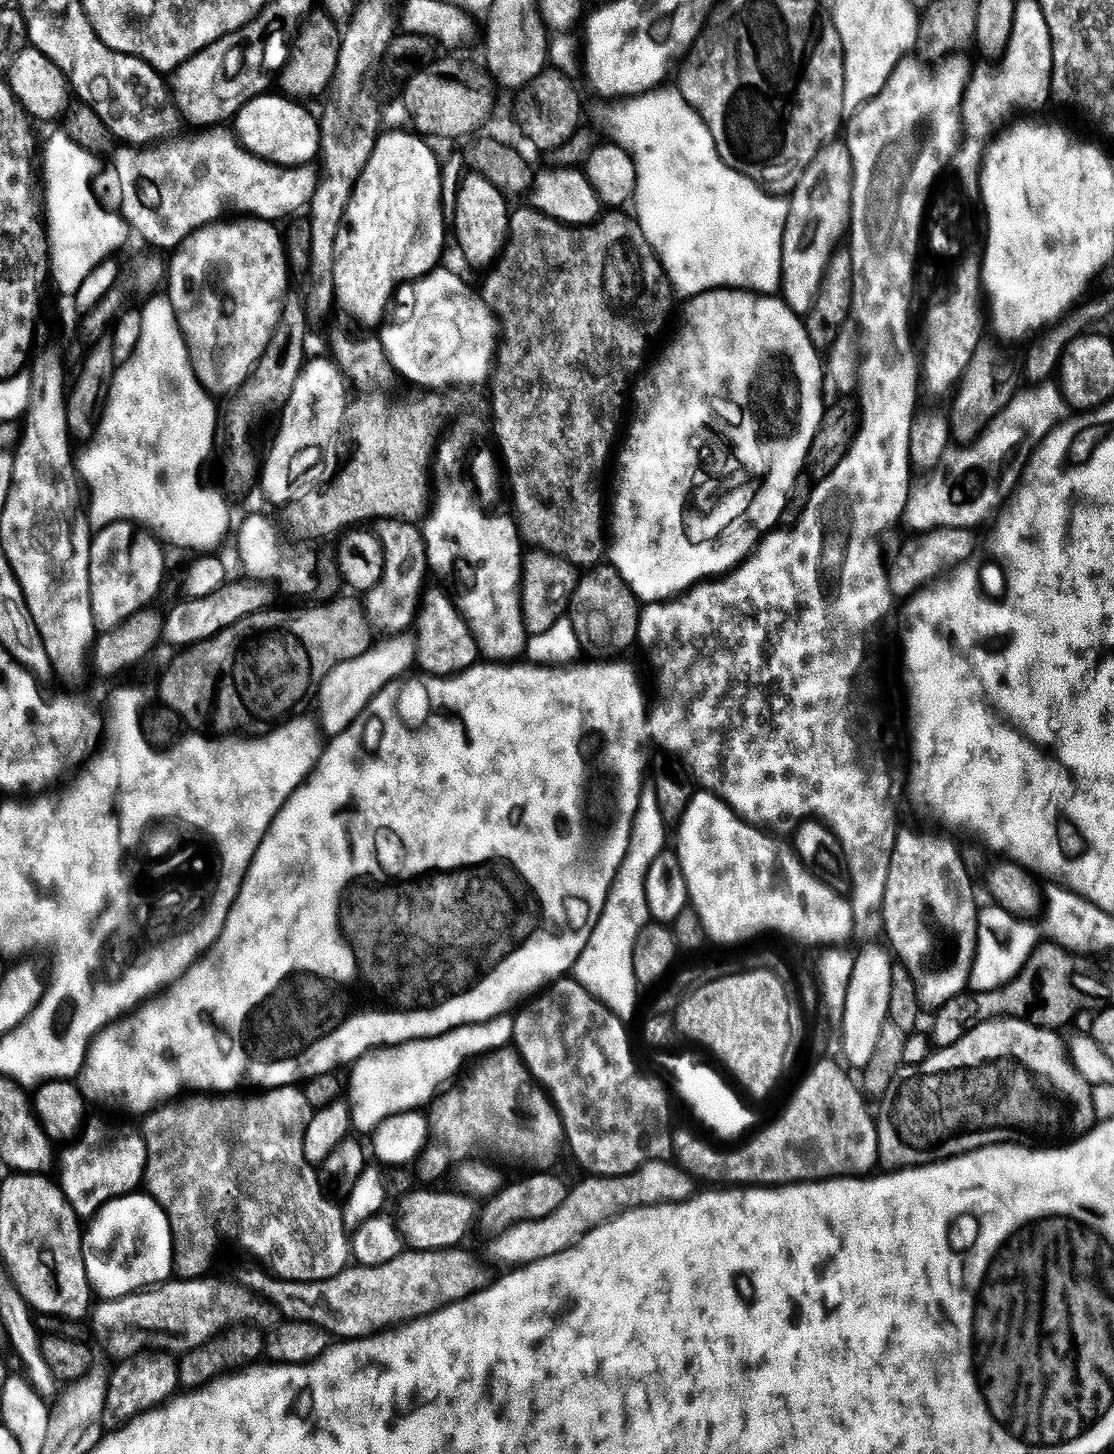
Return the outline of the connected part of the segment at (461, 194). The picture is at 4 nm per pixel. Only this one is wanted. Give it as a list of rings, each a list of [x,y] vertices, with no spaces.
[[[468,174],[459,181],[456,194],[454,218],[456,218],[456,240],[460,243],[460,252],[468,264],[476,268],[487,269],[495,265],[503,253],[505,244],[509,243],[508,221],[510,207],[504,201],[501,189],[481,175]]]

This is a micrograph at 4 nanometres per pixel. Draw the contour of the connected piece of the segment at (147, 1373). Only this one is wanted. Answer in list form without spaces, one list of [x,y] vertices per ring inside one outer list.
[[[144,1350],[141,1356],[129,1355],[128,1359],[112,1368],[108,1381],[108,1397],[105,1402],[102,1424],[108,1430],[123,1428],[131,1420],[143,1416],[154,1408],[168,1403],[180,1388],[180,1365],[175,1355],[163,1350]]]

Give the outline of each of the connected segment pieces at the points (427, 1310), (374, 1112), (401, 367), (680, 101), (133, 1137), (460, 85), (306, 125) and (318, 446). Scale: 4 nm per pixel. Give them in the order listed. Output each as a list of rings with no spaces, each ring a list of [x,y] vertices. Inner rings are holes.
[[[460,1246],[443,1248],[437,1252],[405,1250],[398,1258],[382,1266],[349,1266],[334,1278],[322,1282],[282,1280],[267,1270],[244,1272],[238,1276],[238,1280],[244,1287],[270,1301],[283,1319],[310,1322],[326,1330],[329,1337],[339,1338],[341,1341],[358,1340],[362,1336],[371,1336],[381,1330],[391,1330],[399,1325],[409,1324],[411,1320],[420,1320],[423,1316],[432,1316],[441,1308],[467,1300],[469,1296],[476,1295],[493,1283],[494,1275],[492,1276],[491,1270],[474,1253],[463,1252],[464,1250]]]
[[[507,1012],[486,1023],[468,1024],[460,1028],[453,1028],[438,1037],[413,1040],[412,1052],[408,1052],[410,1050],[410,1041],[408,1041],[404,1044],[404,1060],[402,1062],[400,1062],[402,1052],[397,1052],[394,1046],[365,1053],[351,1065],[351,1087],[348,1090],[348,1096],[351,1100],[349,1103],[353,1129],[366,1134],[366,1136],[375,1132],[382,1120],[382,1112],[386,1110],[386,1108],[376,1108],[376,1106],[384,1106],[384,1104],[396,1106],[398,1104],[398,1108],[388,1108],[391,1116],[413,1111],[414,1104],[420,1103],[426,1093],[430,1094],[436,1086],[442,1085],[452,1072],[459,1068],[460,1064],[474,1056],[478,1058],[507,1047],[513,1041],[514,1020],[515,1017]],[[402,1082],[404,1082],[404,1092],[402,1092]],[[392,1086],[398,1086],[398,1088],[392,1090]]]
[[[443,270],[428,273],[415,288],[416,301],[412,304],[412,313],[401,324],[389,323],[383,329],[385,332],[380,332],[378,336],[395,371],[403,379],[405,376],[410,383],[421,384],[424,390],[451,389],[448,380],[453,380],[456,385],[460,380],[468,381],[470,386],[477,386],[483,380],[485,383],[493,371],[494,357],[498,352],[498,320],[483,295],[480,295],[477,289],[475,292],[474,289],[468,288],[462,277]]]
[[[664,86],[654,90],[654,110],[650,110],[650,92],[644,93],[629,99],[623,106],[628,109],[628,120],[632,120],[632,124],[628,124],[628,128],[624,128],[624,132],[628,132],[628,140],[620,145],[622,149],[625,144],[628,147],[623,150],[630,157],[630,160],[640,160],[640,213],[636,216],[644,216],[644,228],[648,228],[648,236],[652,236],[652,247],[660,248],[660,252],[664,252],[664,259],[668,260],[668,267],[672,268],[672,275],[676,276],[676,282],[671,286],[677,293],[686,292],[688,296],[699,294],[701,291],[717,289],[721,286],[727,286],[735,289],[747,289],[750,292],[759,294],[776,294],[781,291],[782,281],[784,279],[784,262],[783,262],[783,231],[786,230],[787,216],[789,210],[789,201],[775,200],[772,196],[767,196],[765,189],[757,184],[755,180],[751,180],[749,176],[742,175],[738,170],[734,170],[730,166],[726,166],[718,154],[718,150],[714,146],[714,134],[710,134],[710,130],[706,126],[706,122],[702,122],[702,118],[690,105],[686,102],[684,95],[680,91],[676,91],[672,102],[668,100],[668,110],[664,110]],[[688,208],[692,208],[692,224],[688,224]],[[688,240],[692,240],[692,248],[700,248],[700,252],[692,252],[692,264],[696,264],[696,256],[700,256],[700,264],[716,264],[716,260],[720,260],[720,264],[724,264],[724,268],[708,268],[708,272],[704,272],[704,268],[700,268],[700,272],[696,272],[696,268],[688,268]],[[672,248],[684,248],[684,252],[676,252],[676,264],[672,264]]]
[[[94,1118],[94,1126],[90,1126],[90,1130],[83,1130],[75,1142],[69,1143],[65,1147],[68,1149],[65,1150],[64,1157],[61,1160],[59,1157],[58,1160],[58,1183],[64,1189],[64,1197],[81,1218],[95,1216],[102,1205],[119,1196],[133,1195],[144,1182],[148,1151],[143,1131],[134,1134],[133,1126],[130,1134],[124,1136],[124,1122],[118,1122],[114,1140],[100,1142],[98,1130],[102,1130],[102,1118]]]
[[[440,60],[421,72],[419,69],[407,81],[402,96],[416,123],[415,131],[421,137],[437,136],[440,140],[458,140],[481,131],[479,128],[492,116],[498,88],[493,77],[483,67],[480,68],[472,64],[459,64],[456,60]]]
[[[261,94],[236,113],[234,132],[239,143],[269,164],[295,166],[315,161],[321,155],[319,119],[315,115],[312,117],[303,103],[280,94],[272,95]]]
[[[312,358],[307,361],[304,365],[304,371],[301,372],[300,377],[296,380],[296,385],[294,386],[294,392],[290,394],[288,398],[288,404],[282,409],[282,415],[279,417],[280,420],[280,429],[276,432],[276,441],[272,444],[272,449],[269,450],[268,456],[266,452],[266,459],[262,464],[262,471],[260,474],[260,479],[258,481],[259,491],[264,491],[264,496],[269,500],[272,504],[280,504],[279,506],[287,506],[292,503],[294,499],[294,493],[292,493],[292,487],[299,485],[301,481],[305,479],[309,475],[308,472],[312,467],[315,466],[316,463],[320,460],[320,451],[323,450],[324,447],[327,446],[328,443],[331,442],[332,439],[335,438],[336,435],[340,432],[340,427],[344,424],[344,415],[348,412],[348,388],[349,385],[346,383],[346,378],[342,372],[333,364],[333,361],[328,358]]]

